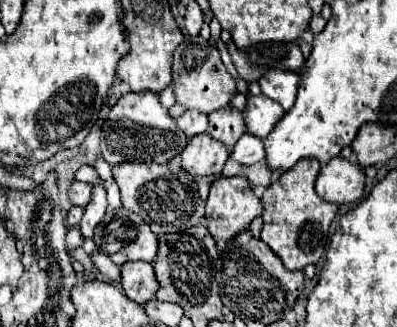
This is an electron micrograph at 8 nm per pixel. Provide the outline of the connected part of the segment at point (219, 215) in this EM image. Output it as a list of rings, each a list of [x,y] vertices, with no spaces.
[[[221,176],[211,184],[211,192],[205,204],[205,218],[207,218],[207,228],[215,242],[231,242],[239,232],[249,228],[249,224],[261,214],[263,214],[261,200],[253,194],[249,182],[243,176],[233,176],[233,178]]]

